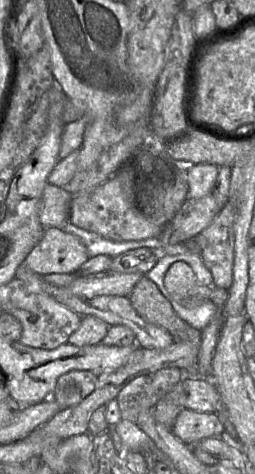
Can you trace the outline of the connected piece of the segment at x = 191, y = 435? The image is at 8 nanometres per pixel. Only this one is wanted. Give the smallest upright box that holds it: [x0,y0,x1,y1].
[172,408,225,445]

